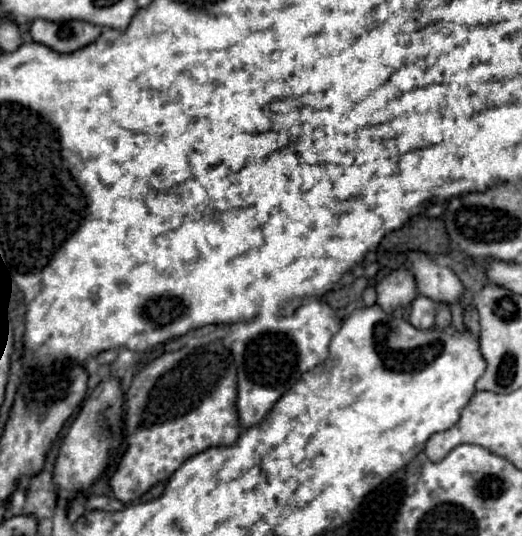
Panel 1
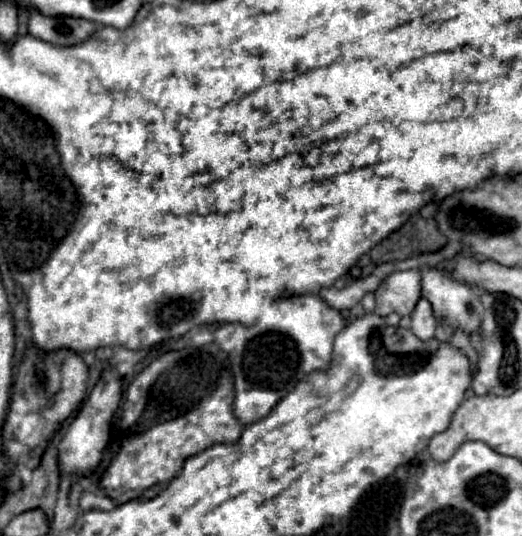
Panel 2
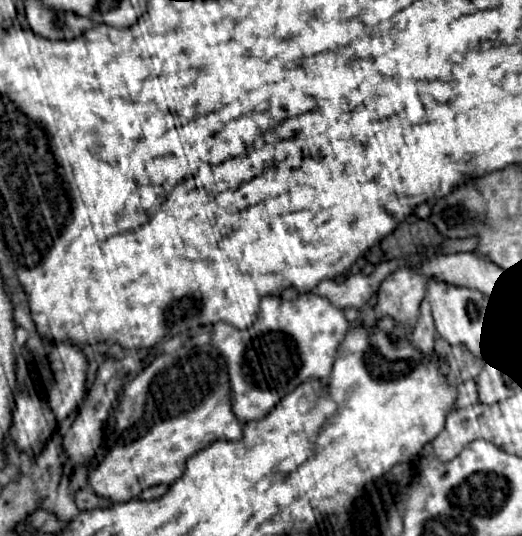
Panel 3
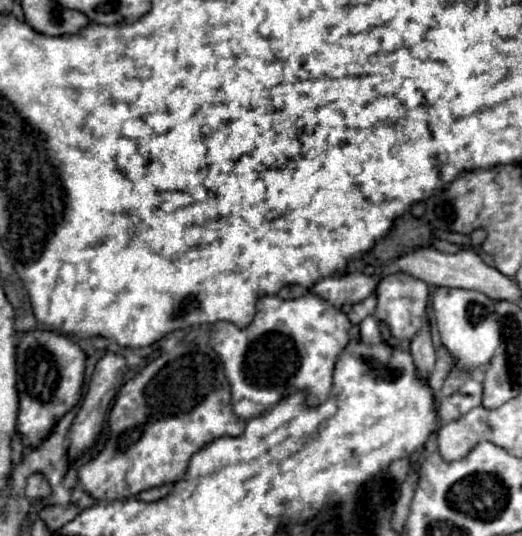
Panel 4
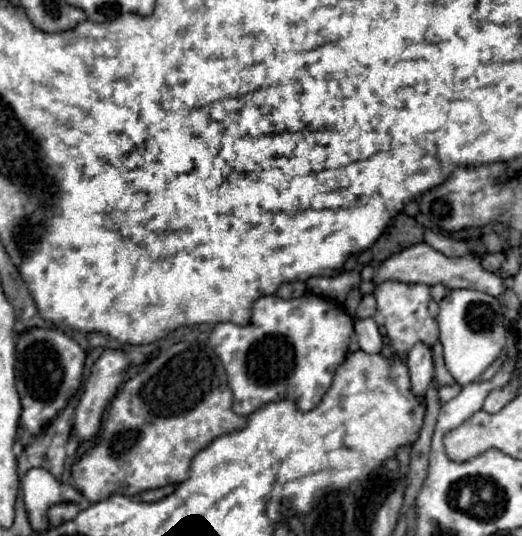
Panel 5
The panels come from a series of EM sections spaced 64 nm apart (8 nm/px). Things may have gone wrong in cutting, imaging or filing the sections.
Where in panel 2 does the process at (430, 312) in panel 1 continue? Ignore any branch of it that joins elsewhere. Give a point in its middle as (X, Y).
(423, 322)

